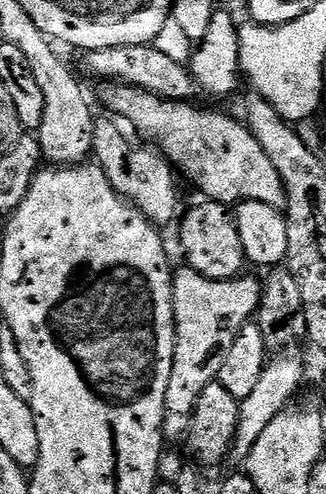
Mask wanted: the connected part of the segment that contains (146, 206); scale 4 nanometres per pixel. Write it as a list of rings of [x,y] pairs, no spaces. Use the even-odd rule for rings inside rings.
[[[116,117],[97,118],[92,155],[106,173],[110,185],[114,185],[117,193],[134,204],[151,223],[164,229],[167,223],[177,222],[182,211],[180,187],[176,184],[178,172],[159,146],[142,141],[132,124]]]

